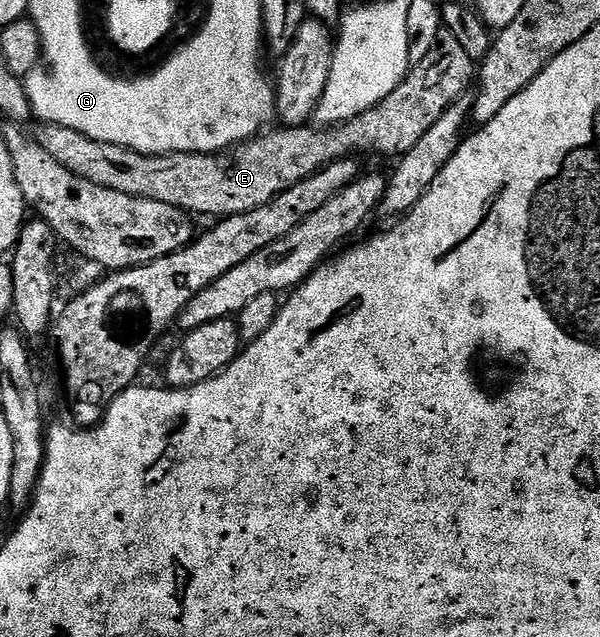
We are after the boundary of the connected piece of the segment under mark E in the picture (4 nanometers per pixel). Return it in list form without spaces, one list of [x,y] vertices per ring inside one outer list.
[[[443,29],[438,35],[436,44],[432,44],[432,52],[424,56],[424,60],[413,63],[400,85],[382,101],[381,106],[368,112],[360,112],[347,122],[326,124],[322,130],[313,130],[313,125],[292,126],[289,128],[271,129],[263,132],[248,142],[239,142],[220,154],[141,154],[127,146],[108,144],[100,140],[92,140],[84,136],[84,132],[76,132],[72,128],[64,128],[55,122],[46,122],[36,131],[39,144],[52,156],[68,168],[76,176],[84,180],[92,180],[92,184],[100,184],[100,188],[113,188],[116,192],[128,192],[128,196],[140,196],[144,200],[160,200],[160,204],[172,204],[185,210],[191,216],[197,214],[218,214],[219,219],[229,218],[232,214],[252,212],[264,204],[268,204],[276,196],[280,196],[288,188],[311,178],[317,170],[322,170],[341,158],[363,156],[362,154],[387,154],[391,160],[416,148],[416,143],[423,138],[424,132],[444,116],[446,109],[457,98],[463,97],[466,90],[471,89],[476,78],[476,64],[464,52],[460,40],[452,36],[452,32]]]

